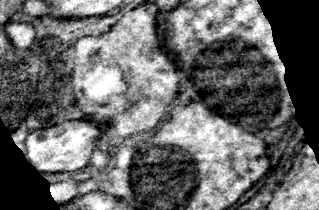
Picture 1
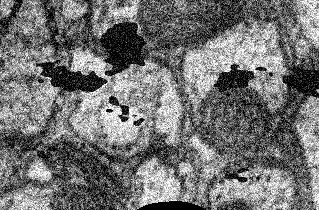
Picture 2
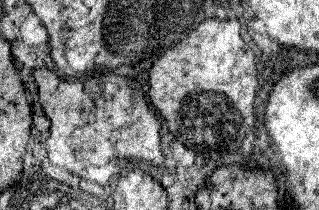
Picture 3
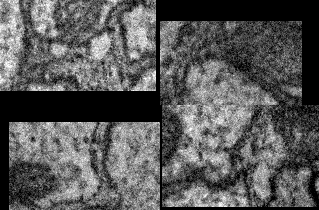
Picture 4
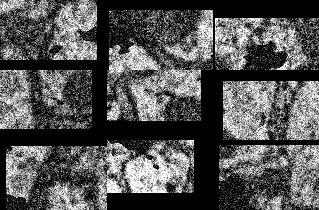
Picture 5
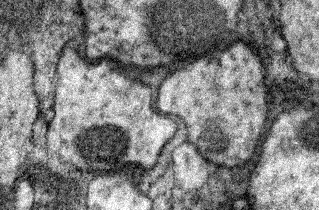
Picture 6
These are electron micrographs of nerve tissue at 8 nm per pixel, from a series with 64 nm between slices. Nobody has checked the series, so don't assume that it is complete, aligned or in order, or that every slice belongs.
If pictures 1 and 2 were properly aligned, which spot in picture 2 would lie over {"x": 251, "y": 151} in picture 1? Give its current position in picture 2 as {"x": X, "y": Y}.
{"x": 253, "y": 29}

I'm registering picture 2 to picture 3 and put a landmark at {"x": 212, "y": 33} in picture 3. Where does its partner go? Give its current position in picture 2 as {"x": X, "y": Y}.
{"x": 251, "y": 32}

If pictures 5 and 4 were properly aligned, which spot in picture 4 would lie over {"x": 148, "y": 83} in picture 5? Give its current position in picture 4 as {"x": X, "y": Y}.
{"x": 138, "y": 13}

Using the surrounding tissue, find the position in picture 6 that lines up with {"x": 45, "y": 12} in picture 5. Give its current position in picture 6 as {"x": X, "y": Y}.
{"x": 274, "y": 68}

